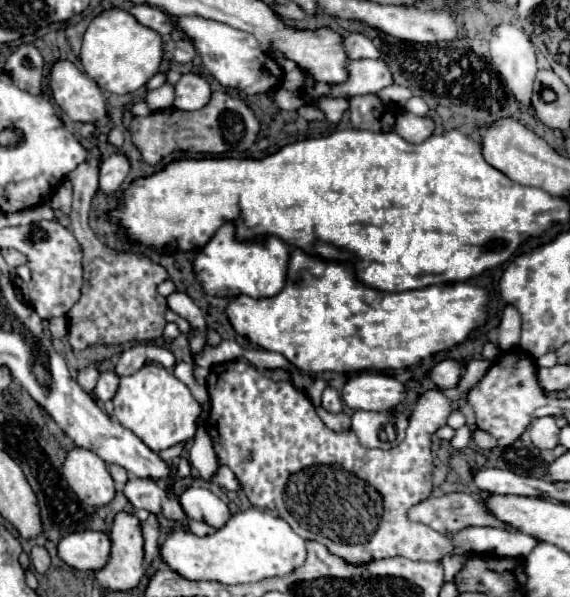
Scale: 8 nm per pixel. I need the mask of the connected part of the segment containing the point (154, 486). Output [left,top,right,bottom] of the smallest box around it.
[123,476,187,522]

